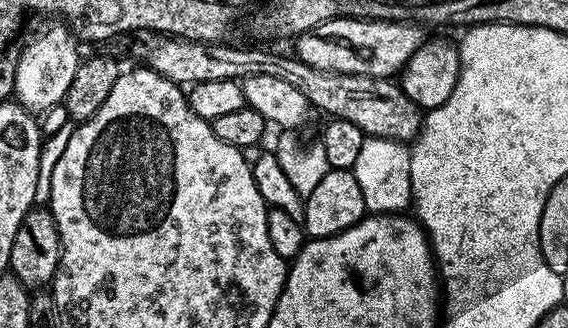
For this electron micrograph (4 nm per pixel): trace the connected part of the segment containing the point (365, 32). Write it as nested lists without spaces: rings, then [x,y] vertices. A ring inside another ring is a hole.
[[[337,17],[296,39],[296,56],[313,69],[357,77],[393,78],[416,55],[428,33],[413,21],[368,21],[365,17]]]

